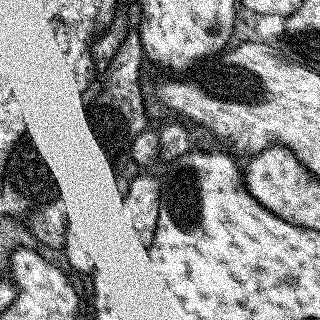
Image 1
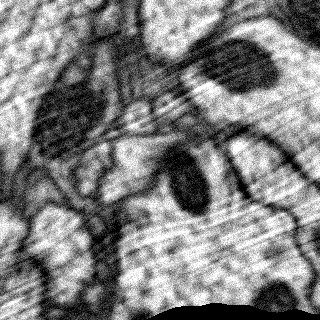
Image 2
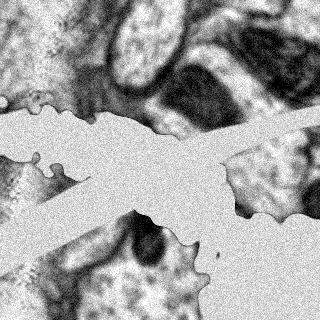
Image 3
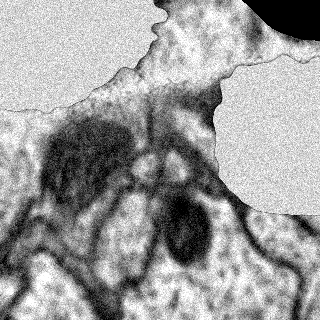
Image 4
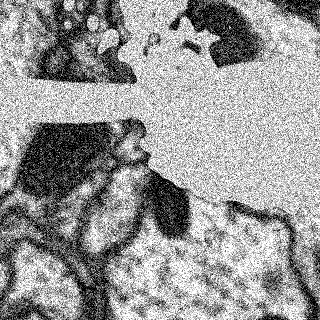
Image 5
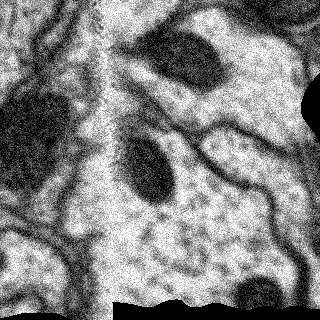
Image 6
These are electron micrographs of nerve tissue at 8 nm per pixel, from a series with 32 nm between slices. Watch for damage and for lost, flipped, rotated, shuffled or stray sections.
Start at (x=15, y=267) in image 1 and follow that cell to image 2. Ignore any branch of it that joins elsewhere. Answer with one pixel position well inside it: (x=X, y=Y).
(x=61, y=237)

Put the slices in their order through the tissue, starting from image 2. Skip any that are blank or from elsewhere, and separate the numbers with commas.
2, 3, 5, 6, 4, 1

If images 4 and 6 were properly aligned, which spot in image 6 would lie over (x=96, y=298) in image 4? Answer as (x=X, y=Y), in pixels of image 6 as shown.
(x=62, y=252)

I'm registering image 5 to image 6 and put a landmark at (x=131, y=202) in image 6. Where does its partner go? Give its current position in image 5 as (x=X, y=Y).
(x=148, y=233)

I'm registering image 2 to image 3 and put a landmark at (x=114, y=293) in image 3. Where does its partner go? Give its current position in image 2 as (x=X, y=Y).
(x=153, y=230)

